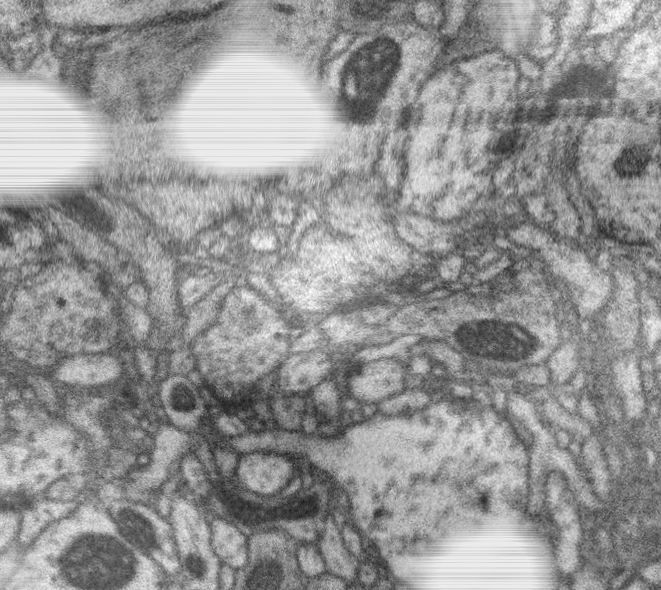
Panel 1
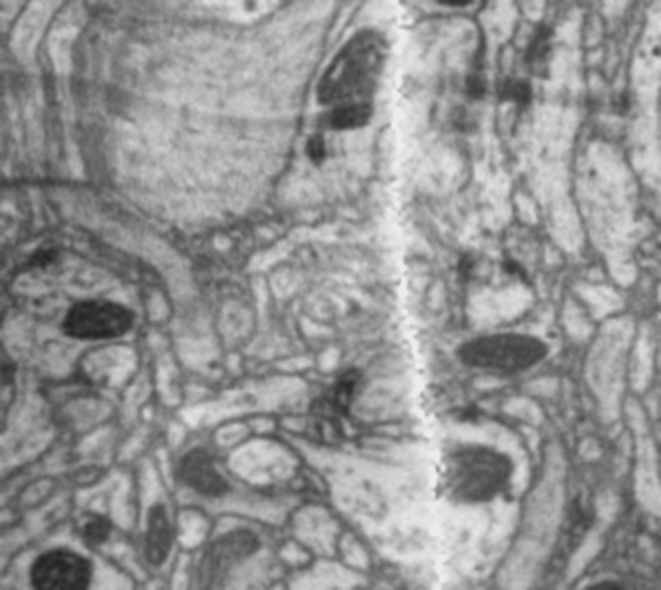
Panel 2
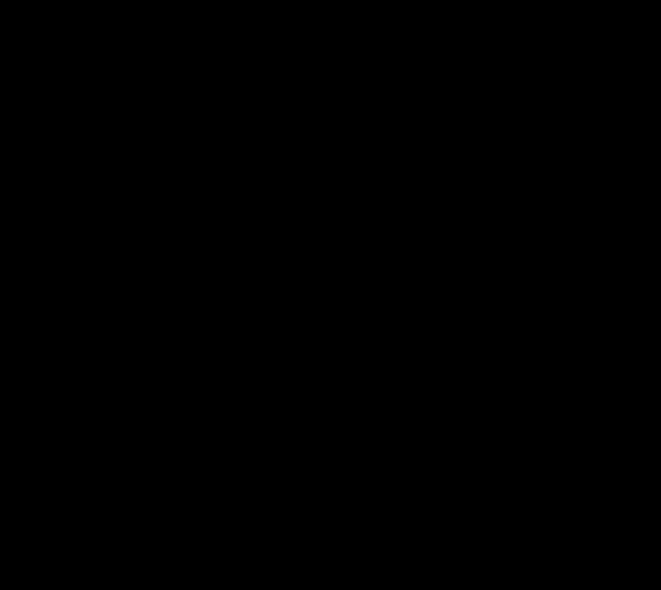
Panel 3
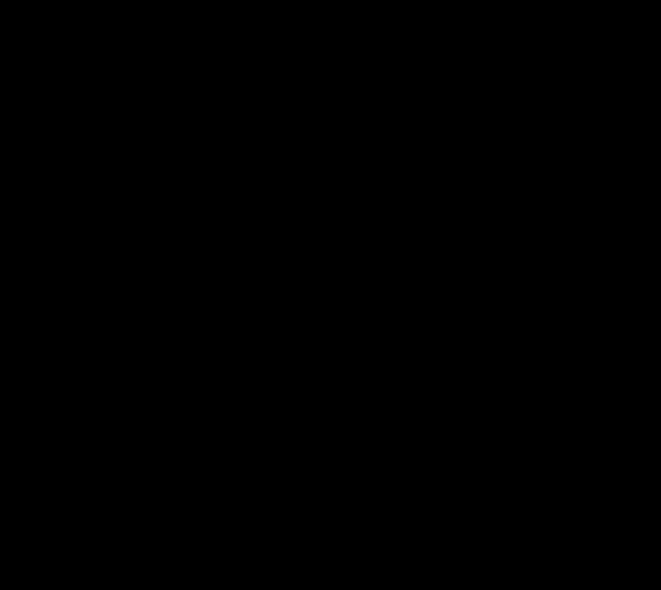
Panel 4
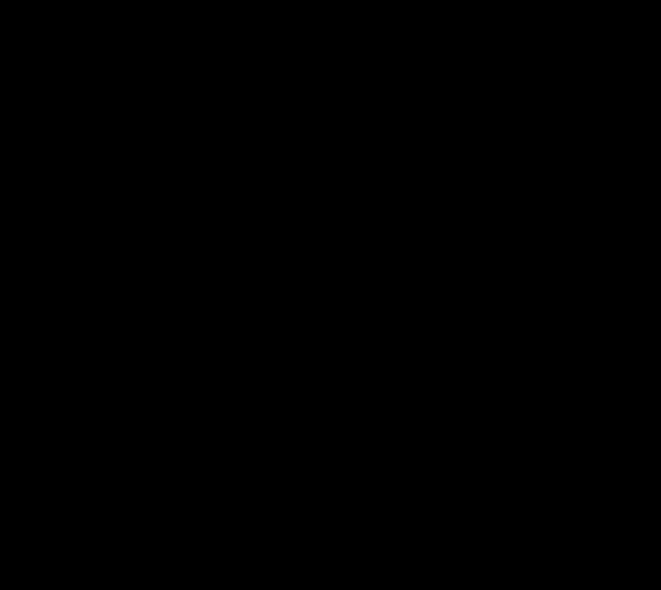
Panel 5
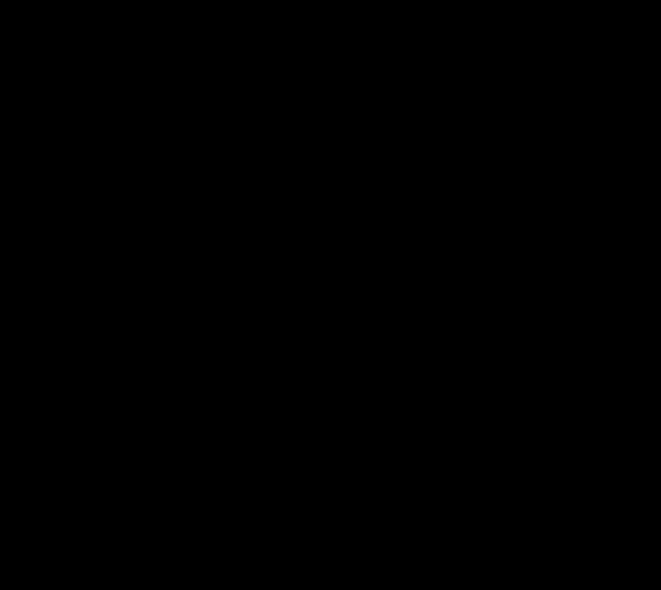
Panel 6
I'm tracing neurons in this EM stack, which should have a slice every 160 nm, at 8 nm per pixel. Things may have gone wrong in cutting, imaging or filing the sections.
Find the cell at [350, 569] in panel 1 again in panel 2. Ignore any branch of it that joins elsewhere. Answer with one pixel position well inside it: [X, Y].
[314, 526]

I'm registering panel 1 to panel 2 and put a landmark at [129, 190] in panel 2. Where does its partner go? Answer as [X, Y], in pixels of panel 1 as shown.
[135, 188]

